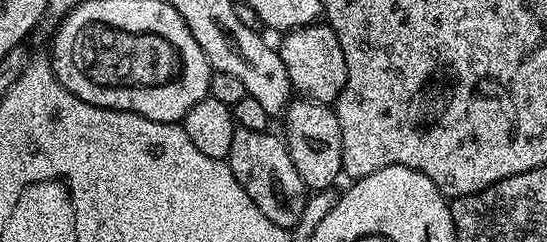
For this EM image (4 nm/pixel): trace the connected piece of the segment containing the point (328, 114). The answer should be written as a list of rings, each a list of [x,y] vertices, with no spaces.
[[[294,99],[286,106],[285,121],[284,140],[290,149],[292,163],[296,163],[296,171],[300,171],[300,179],[304,179],[307,190],[329,190],[330,184],[342,173],[342,144],[337,112],[329,104],[320,101]]]

